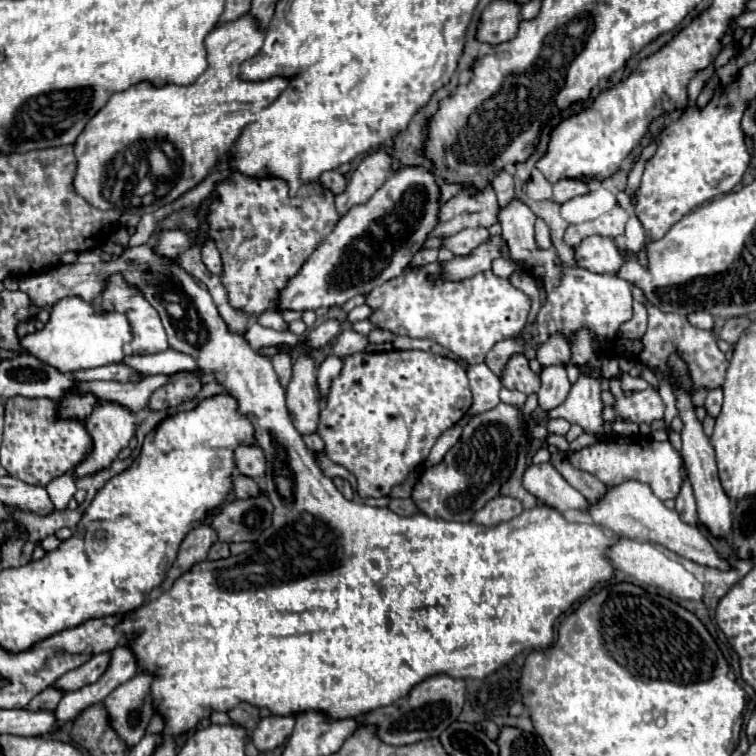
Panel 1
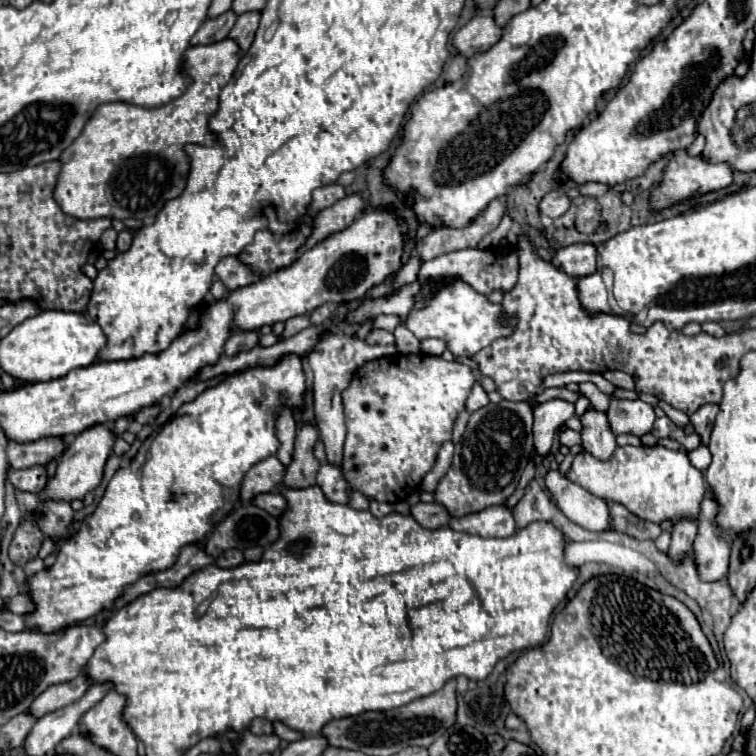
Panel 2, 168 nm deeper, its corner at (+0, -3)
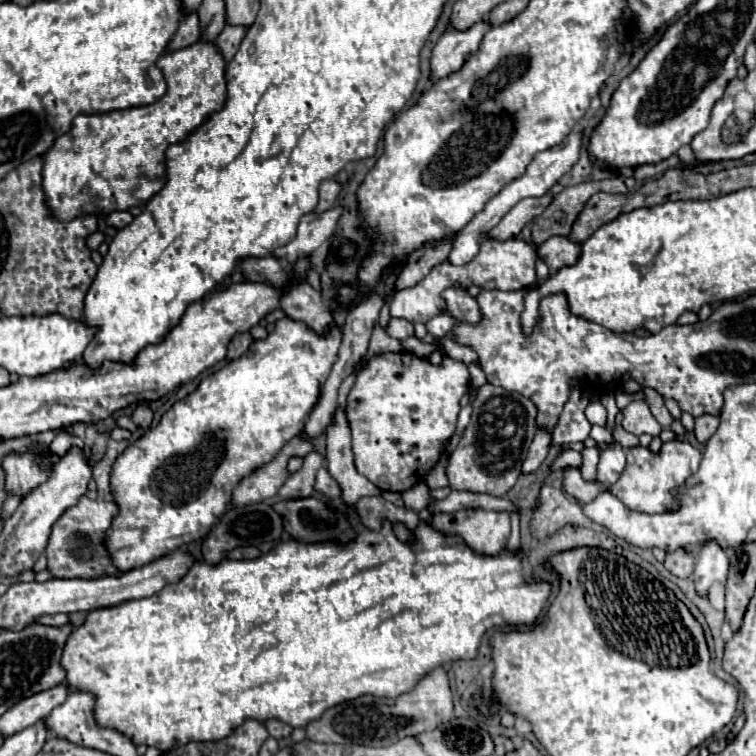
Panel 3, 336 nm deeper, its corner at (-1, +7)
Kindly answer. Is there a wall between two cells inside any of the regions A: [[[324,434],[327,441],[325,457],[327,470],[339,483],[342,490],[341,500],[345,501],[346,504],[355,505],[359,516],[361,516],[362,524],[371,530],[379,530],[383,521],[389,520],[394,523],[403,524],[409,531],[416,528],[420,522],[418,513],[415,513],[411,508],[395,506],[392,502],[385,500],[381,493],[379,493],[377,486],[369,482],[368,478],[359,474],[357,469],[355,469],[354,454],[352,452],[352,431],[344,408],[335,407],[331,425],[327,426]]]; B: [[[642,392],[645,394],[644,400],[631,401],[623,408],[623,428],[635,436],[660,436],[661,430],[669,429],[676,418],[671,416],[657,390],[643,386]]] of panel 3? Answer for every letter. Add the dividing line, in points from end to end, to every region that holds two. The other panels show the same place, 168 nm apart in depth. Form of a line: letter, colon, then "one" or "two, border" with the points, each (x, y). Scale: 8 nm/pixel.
A: two, border (379, 494), (363, 496), (353, 504)
B: two, border (644, 400), (650, 409), (650, 413), (662, 428)

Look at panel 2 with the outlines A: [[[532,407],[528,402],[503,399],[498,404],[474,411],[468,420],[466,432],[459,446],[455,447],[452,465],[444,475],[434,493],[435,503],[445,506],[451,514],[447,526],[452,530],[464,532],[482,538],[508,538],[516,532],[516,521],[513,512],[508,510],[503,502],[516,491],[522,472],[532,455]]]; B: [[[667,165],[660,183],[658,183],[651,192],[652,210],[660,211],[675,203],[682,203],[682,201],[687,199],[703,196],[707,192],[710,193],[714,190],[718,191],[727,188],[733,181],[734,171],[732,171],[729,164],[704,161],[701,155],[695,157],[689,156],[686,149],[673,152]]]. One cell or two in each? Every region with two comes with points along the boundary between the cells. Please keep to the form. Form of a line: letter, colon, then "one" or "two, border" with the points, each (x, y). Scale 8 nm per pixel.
A: two, border (502, 504), (494, 504), (473, 513), (451, 517)
B: one

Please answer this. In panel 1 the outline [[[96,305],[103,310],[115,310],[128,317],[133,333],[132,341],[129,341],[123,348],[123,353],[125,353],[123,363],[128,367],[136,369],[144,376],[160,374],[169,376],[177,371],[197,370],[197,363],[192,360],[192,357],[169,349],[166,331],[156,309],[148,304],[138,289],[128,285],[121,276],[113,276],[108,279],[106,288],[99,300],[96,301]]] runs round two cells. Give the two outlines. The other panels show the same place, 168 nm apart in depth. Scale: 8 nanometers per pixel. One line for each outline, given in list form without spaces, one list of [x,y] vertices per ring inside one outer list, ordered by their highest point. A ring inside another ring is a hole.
[[[113,276],[108,279],[106,288],[104,288],[99,300],[96,301],[96,305],[103,310],[115,310],[128,317],[132,327],[133,339],[129,341],[127,345],[124,345],[123,353],[125,353],[125,356],[150,355],[169,349],[166,331],[164,326],[162,326],[162,320],[160,320],[160,316],[158,316],[156,309],[148,304],[148,301],[141,296],[138,289],[128,285],[121,276]]]
[[[166,349],[150,355],[127,355],[123,363],[144,376],[160,374],[169,376],[177,371],[197,370],[197,363],[192,357],[176,352],[174,349]]]

